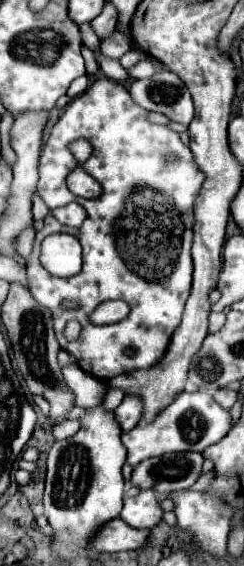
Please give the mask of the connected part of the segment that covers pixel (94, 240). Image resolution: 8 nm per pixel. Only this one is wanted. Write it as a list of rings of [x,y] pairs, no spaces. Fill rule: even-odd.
[[[108,78],[96,80],[66,106],[38,162],[38,196],[46,202],[50,212],[44,218],[44,228],[36,234],[32,256],[26,264],[28,288],[36,302],[52,310],[54,330],[62,350],[74,354],[78,366],[100,382],[132,370],[148,370],[158,364],[166,354],[170,336],[182,320],[184,304],[190,294],[192,204],[204,176],[180,136],[166,126],[150,124],[146,114],[148,112],[130,98],[124,84]],[[80,138],[92,144],[92,154],[84,162],[84,170],[102,186],[102,194],[94,200],[78,198],[66,188],[68,172],[78,166],[78,160],[70,152],[70,142]],[[166,154],[176,154],[178,162],[166,164]],[[70,202],[78,202],[88,214],[80,228],[64,226],[52,216],[54,208]],[[54,232],[70,232],[82,242],[86,256],[76,276],[52,276],[36,258],[36,246]],[[64,298],[76,300],[82,306],[76,312],[64,312],[60,308]],[[104,300],[124,300],[130,306],[130,314],[116,324],[90,324],[88,314]],[[72,318],[82,324],[82,334],[76,342],[68,342],[62,334],[66,322]]]

